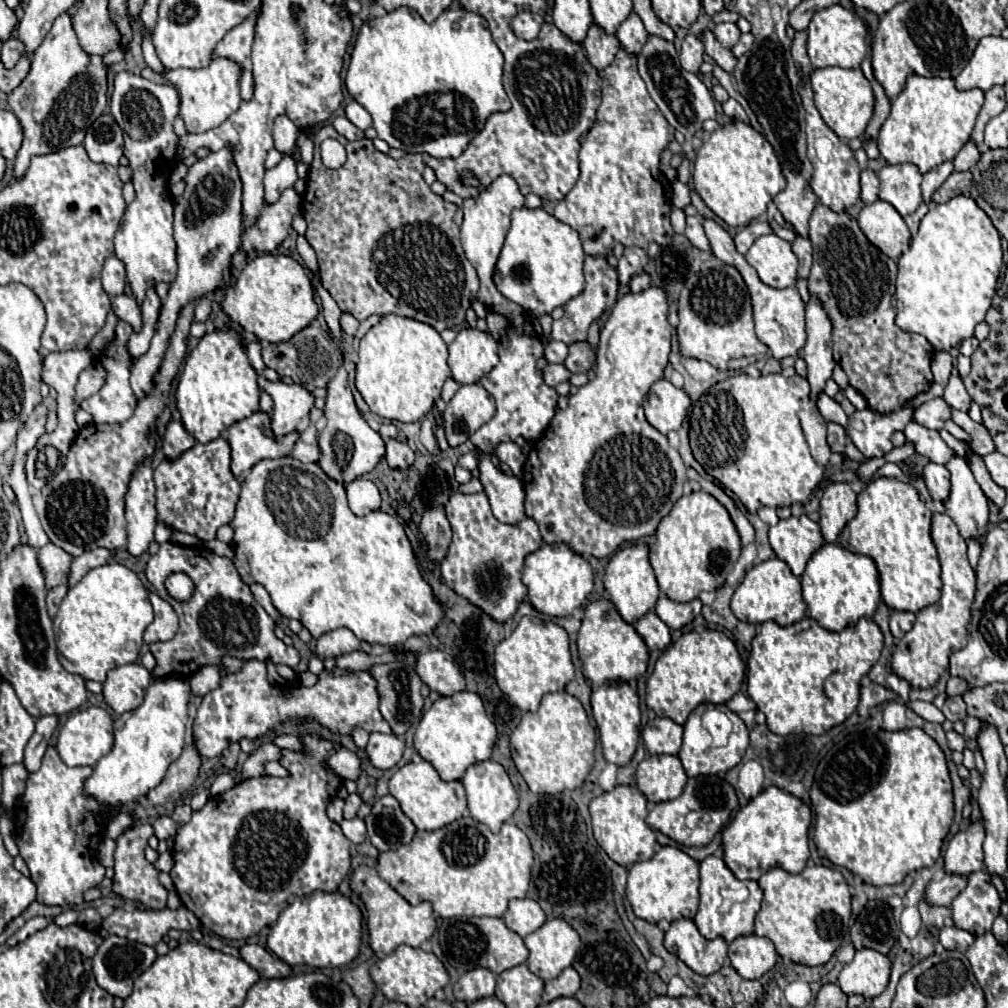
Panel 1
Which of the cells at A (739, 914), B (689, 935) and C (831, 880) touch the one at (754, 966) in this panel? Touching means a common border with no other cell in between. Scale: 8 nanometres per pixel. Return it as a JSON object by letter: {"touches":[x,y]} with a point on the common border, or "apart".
{"A":{"touches":[740,935]},"B":{"touches":[727,952]},"C":{"touches":[770,940]}}

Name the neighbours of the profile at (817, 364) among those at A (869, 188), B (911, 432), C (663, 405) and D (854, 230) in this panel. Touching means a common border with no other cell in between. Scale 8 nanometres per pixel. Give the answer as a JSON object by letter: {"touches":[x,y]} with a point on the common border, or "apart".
{"A":"apart","B":"apart","C":"apart","D":{"touches":[831,324]}}

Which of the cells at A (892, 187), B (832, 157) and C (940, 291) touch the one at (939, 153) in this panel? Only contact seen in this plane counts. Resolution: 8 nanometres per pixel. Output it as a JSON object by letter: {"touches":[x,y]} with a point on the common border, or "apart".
{"A":{"touches":[910,162]},"B":"apart","C":"apart"}

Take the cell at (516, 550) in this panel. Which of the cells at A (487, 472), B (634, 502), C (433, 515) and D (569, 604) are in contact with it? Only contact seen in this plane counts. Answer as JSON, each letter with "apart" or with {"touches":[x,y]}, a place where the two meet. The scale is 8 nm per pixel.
{"A":{"touches":[495,516]},"B":{"touches":[537,525]},"C":{"touches":[452,535]},"D":{"touches":[523,566]}}

